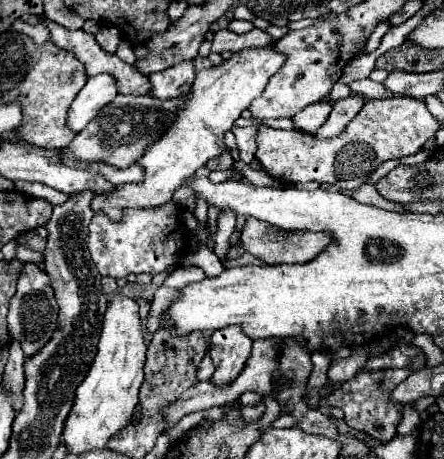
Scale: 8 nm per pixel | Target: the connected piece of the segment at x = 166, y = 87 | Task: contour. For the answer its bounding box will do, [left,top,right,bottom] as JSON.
[149,62,195,100]

